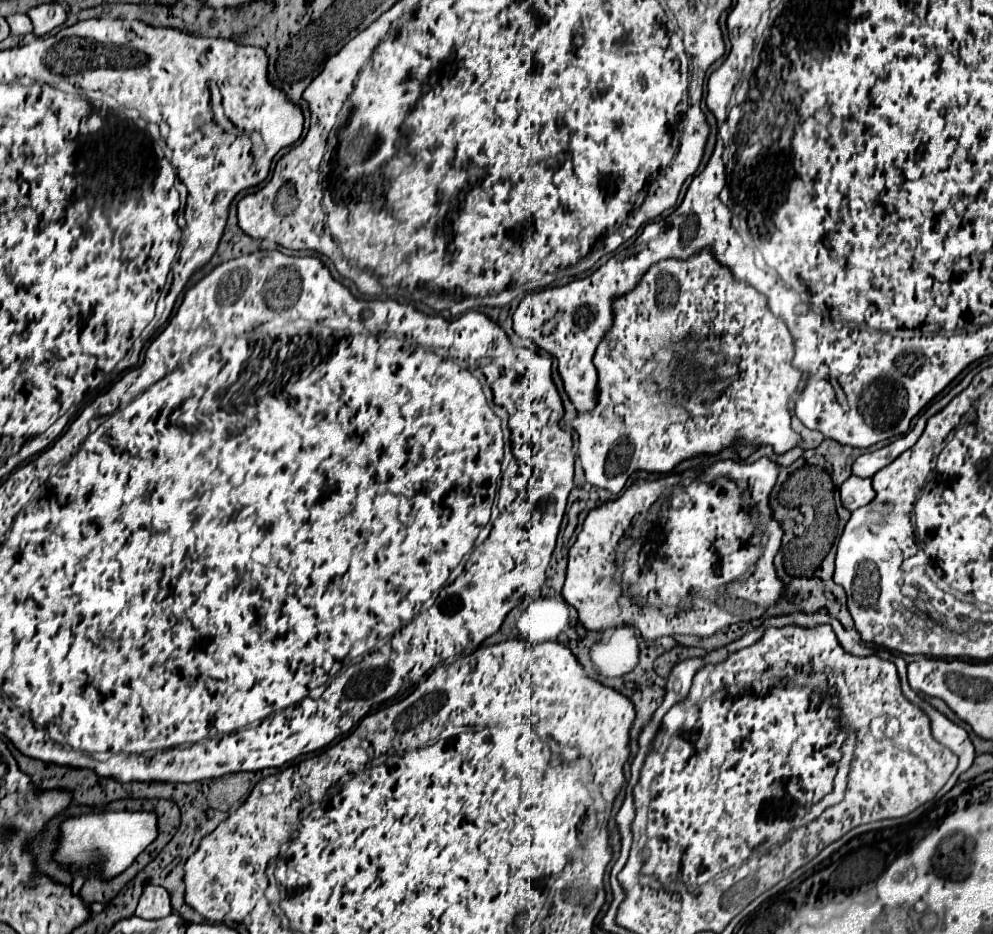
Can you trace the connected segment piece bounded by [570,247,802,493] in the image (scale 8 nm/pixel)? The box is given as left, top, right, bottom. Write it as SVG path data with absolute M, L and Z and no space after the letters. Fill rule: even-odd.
M704 247L698 255L692 255L692 257L684 259L684 261L680 261L680 259L662 259L662 261L654 263L654 265L642 275L642 279L638 281L638 285L636 285L632 291L628 291L628 293L620 295L618 299L614 299L614 303L612 303L612 311L614 311L612 327L608 329L606 337L602 339L602 343L598 345L596 355L594 355L594 365L596 365L596 371L598 371L598 385L596 385L596 389L598 389L598 397L596 397L596 407L594 407L592 411L578 413L578 415L570 421L570 425L576 429L576 433L578 433L578 437L580 437L578 457L580 457L580 461L582 461L586 481L588 481L592 487L602 487L602 489L606 489L606 491L610 491L610 493L620 493L622 487L626 485L626 479L628 479L632 473L636 473L636 471L670 473L680 461L690 459L690 457L696 457L696 455L718 455L722 449L734 445L734 441L742 441L742 443L744 443L744 449L740 449L740 459L750 457L750 455L752 455L758 447L762 447L762 445L770 445L770 447L774 449L776 455L782 455L782 453L794 449L794 447L802 441L800 435L794 433L792 427L790 427L790 411L788 411L788 401L790 401L790 397L796 393L796 389L798 389L798 385L800 385L800 381L802 381L802 371L796 369L796 367L792 367L792 359L794 359L794 341L792 341L792 335L790 335L786 323L784 323L780 317L772 315L772 311L768 309L768 301L766 301L766 297L760 295L756 289L752 289L748 283L740 283L740 281L736 281L734 275L732 275L732 271L730 271L728 267L724 267L722 263L718 263L716 257L712 255L712 251L710 251L708 247ZM688 333L692 335L692 339L686 341L686 345L688 345L690 349L698 347L698 343L700 343L702 339L706 339L706 337L710 337L710 335L718 335L718 337L720 337L720 349L728 355L728 361L734 363L734 359L740 357L740 375L738 375L738 379L734 379L734 381L732 381L734 385L730 385L728 391L726 391L720 399L716 399L716 401L710 405L710 417L706 417L704 423L696 423L696 421L690 421L690 419L688 419L688 411L686 411L686 403L688 403L688 399L686 399L684 393L666 393L666 391L664 391L666 383L658 383L658 381L656 381L656 379L666 379L666 377L670 379L670 371L668 371L668 367L664 367L662 363L656 363L656 361L648 361L648 355L660 351L666 343L678 343L678 341L684 341ZM652 371L656 373L656 379L654 379L654 381L648 381L648 375L650 375Z

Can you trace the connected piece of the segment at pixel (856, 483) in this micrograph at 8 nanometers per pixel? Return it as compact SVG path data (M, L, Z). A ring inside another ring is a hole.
M854 475L842 483L840 487L840 499L842 505L848 511L856 511L864 505L868 505L870 499L874 499L874 489L872 489L872 481L870 479L856 479Z

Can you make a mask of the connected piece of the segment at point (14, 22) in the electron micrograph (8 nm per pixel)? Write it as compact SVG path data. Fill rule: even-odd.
M10 15L8 19L8 25L10 25L10 35L28 35L32 33L32 23L26 15Z

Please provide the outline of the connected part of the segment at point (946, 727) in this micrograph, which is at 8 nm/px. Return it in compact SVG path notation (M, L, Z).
M902 671L900 677L902 677L902 691L904 691L904 695L906 695L912 703L916 703L918 707L922 707L922 709L926 711L926 715L930 717L934 739L936 739L938 743L942 743L944 747L948 747L952 753L958 755L960 763L958 763L956 769L968 769L968 767L972 765L974 757L976 757L974 745L972 745L968 733L966 733L960 725L956 725L956 723L952 723L948 717L944 717L940 711L936 711L930 703L926 703L924 699L920 699L918 693L914 693L914 691L910 689L910 685L908 685L906 677L904 677L904 671Z

